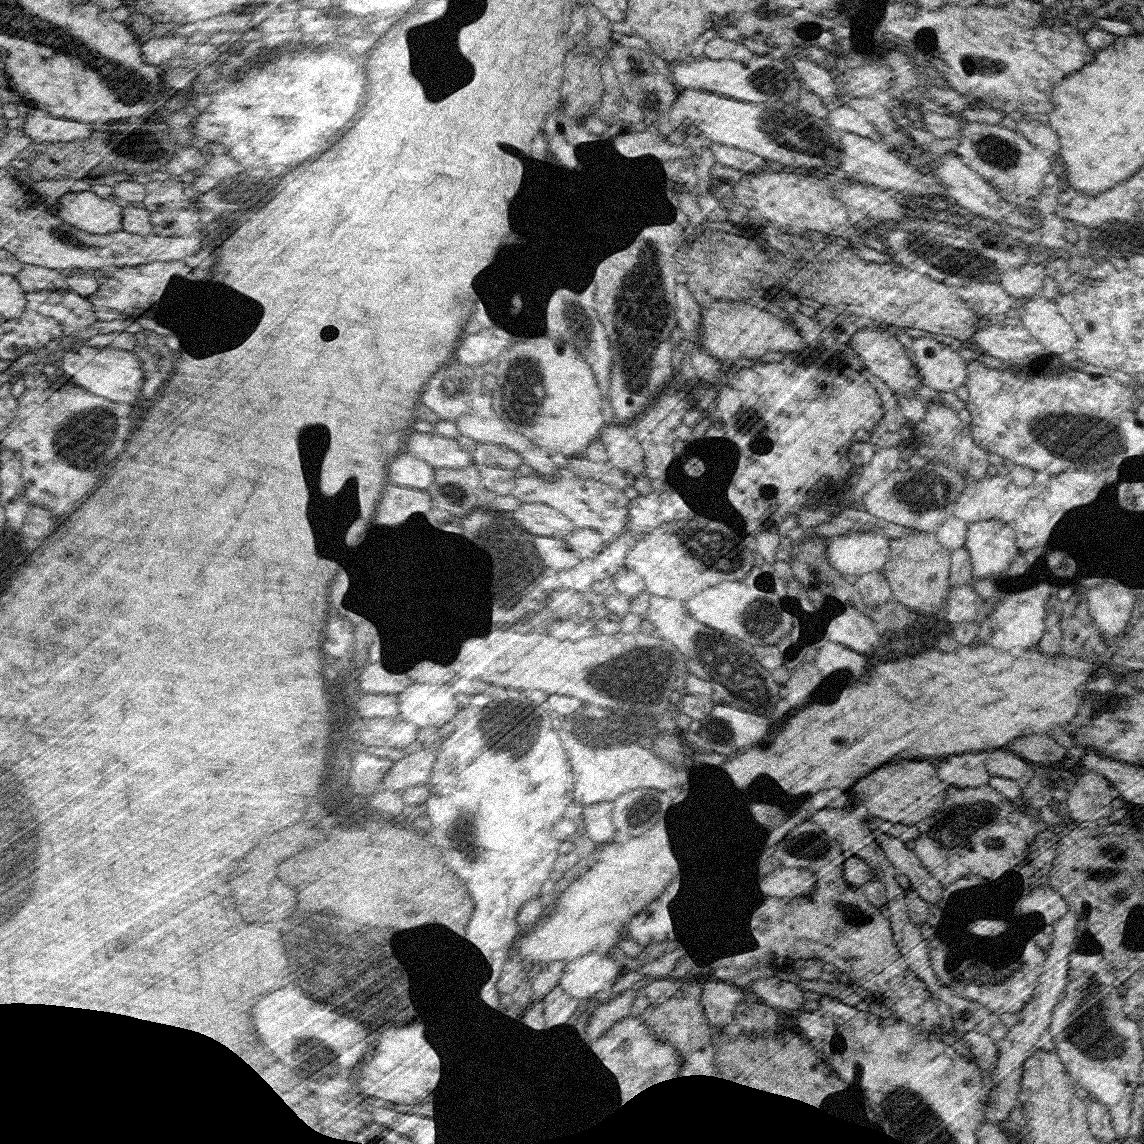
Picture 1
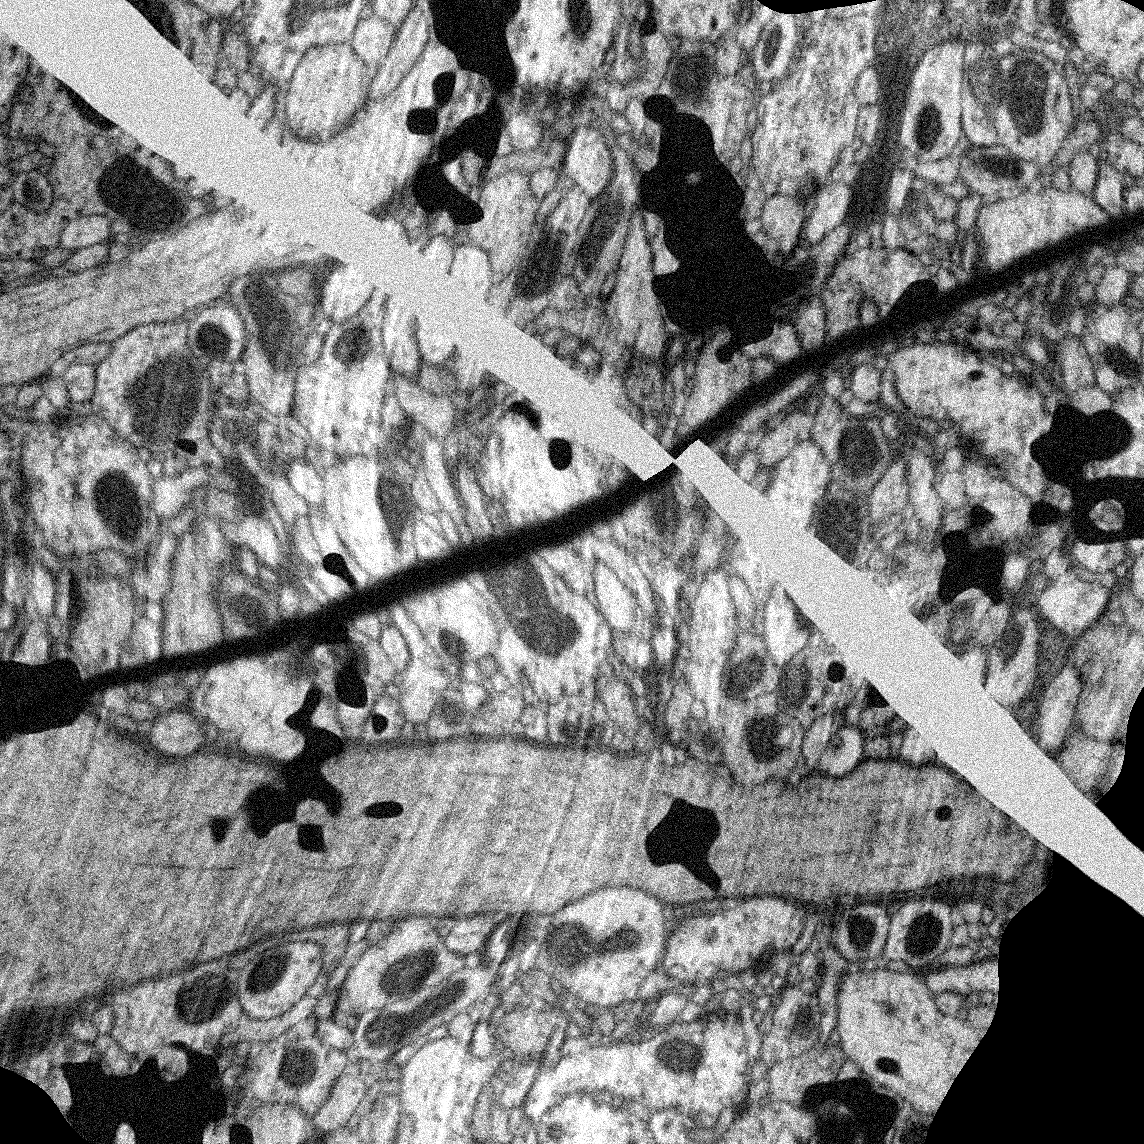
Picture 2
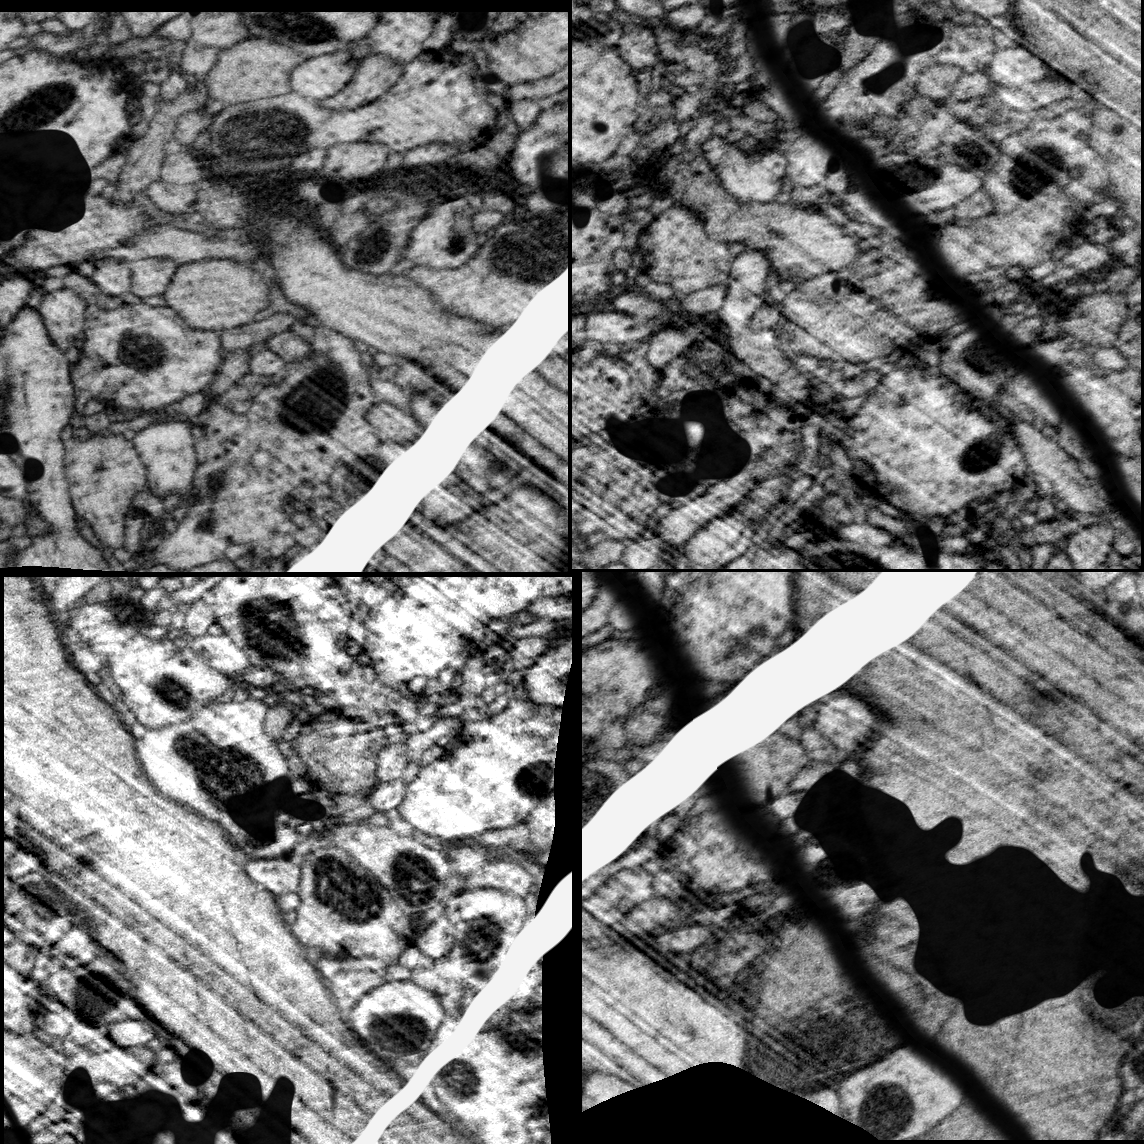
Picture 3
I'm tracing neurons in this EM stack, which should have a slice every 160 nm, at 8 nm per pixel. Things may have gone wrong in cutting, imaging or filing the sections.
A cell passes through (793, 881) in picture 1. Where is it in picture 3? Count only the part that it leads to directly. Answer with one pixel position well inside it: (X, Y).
(393, 425)

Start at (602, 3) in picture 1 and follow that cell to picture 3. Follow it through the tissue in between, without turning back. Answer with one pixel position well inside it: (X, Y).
(1012, 68)

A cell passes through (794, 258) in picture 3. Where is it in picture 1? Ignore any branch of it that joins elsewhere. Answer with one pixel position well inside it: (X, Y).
(786, 202)

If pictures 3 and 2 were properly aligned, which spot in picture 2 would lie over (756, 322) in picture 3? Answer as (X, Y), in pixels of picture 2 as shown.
(765, 348)

